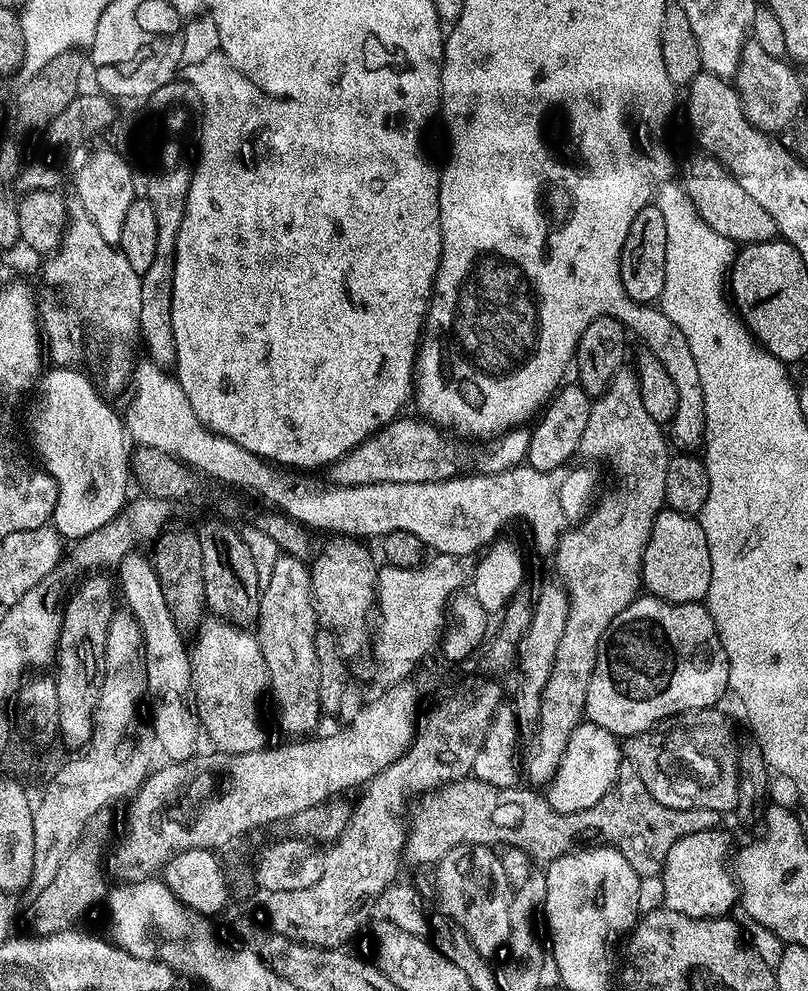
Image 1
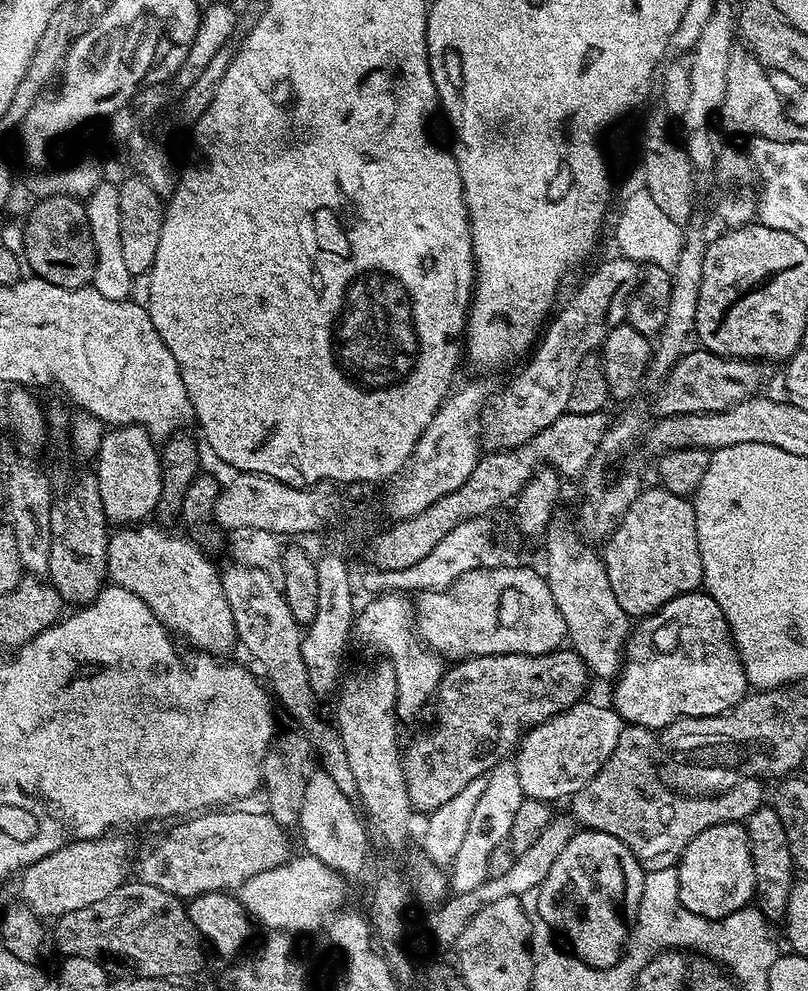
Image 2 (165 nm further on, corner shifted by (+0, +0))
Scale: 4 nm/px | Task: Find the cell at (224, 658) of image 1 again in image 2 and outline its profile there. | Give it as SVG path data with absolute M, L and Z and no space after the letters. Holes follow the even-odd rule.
M156 522L117 527L108 538L108 580L115 587L130 590L130 594L142 598L165 628L188 640L193 649L215 656L223 655L222 652L236 646L238 641L232 610L224 594L221 571L210 562L209 555L199 545L168 531L172 530Z

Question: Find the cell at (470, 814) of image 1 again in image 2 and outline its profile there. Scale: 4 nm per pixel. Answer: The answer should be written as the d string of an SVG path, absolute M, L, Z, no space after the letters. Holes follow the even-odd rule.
M637 724L621 727L618 746L614 746L610 758L606 758L596 777L586 782L586 786L582 786L582 790L575 792L567 801L567 811L581 829L605 832L618 838L618 842L625 844L630 854L634 854L634 858L645 872L676 868L686 846L690 846L690 842L698 838L702 830L710 830L710 826L719 824L739 824L747 821L748 816L754 814L754 810L760 808L766 798L766 788L764 792L763 786L760 785L763 783L756 778L739 780L734 786L730 786L730 790L718 792L715 796L689 796L667 788L660 778L658 764L654 759L657 748L658 740L653 729Z

